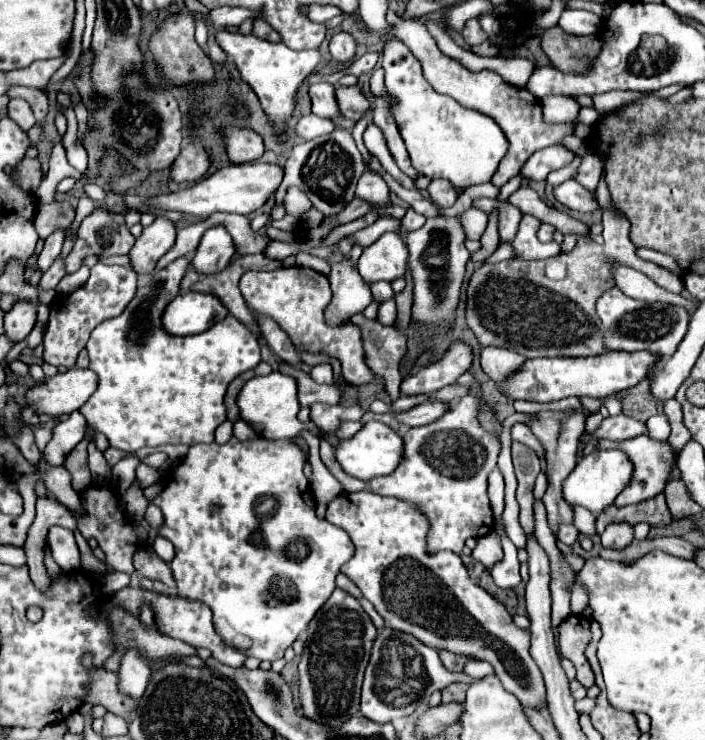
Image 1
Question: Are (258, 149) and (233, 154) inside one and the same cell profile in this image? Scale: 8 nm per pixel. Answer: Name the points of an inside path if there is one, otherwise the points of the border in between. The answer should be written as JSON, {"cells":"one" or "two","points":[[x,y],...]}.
{"cells":"one","points":[[244,146]]}

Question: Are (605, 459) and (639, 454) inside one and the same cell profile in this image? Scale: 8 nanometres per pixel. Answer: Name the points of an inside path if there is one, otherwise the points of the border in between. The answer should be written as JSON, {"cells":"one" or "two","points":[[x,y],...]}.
{"cells":"two","points":[[597,449],[622,449],[622,452],[625,452],[634,463],[633,481],[617,497],[613,505]]}

